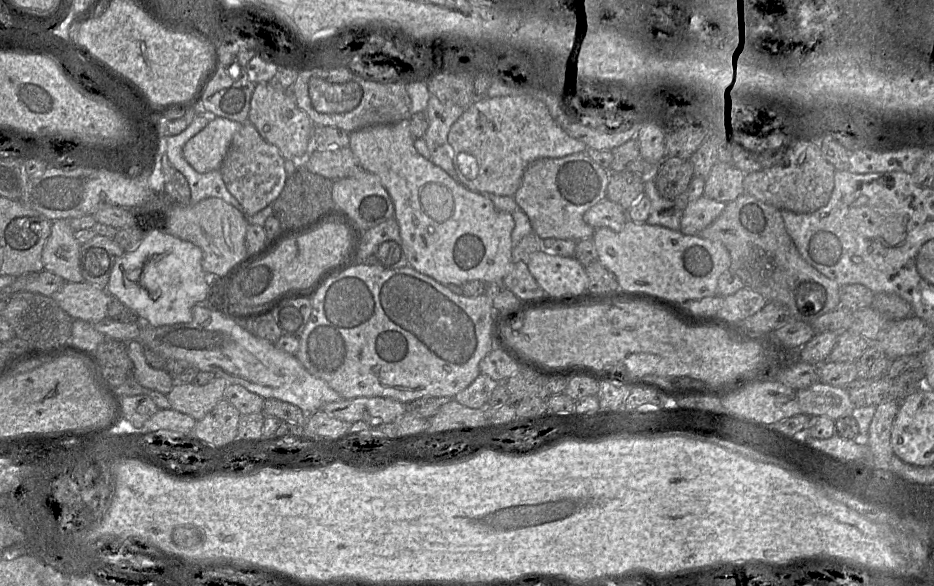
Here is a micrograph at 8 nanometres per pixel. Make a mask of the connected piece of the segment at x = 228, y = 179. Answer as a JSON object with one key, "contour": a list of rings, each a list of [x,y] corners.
{"contour":[[[249,121],[242,123],[232,138],[220,171],[228,191],[244,207],[245,216],[255,215],[279,196],[287,178],[284,161],[277,147],[266,142]]]}

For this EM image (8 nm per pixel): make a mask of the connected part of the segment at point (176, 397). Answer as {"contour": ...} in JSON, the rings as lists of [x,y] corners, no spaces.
{"contour":[[[215,377],[206,385],[186,383],[175,385],[166,395],[171,409],[191,416],[196,421],[201,420],[216,404],[224,399],[227,381]]]}

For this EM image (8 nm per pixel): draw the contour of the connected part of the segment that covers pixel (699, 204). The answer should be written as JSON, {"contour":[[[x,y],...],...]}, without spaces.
{"contour":[[[704,195],[688,202],[681,217],[679,231],[685,235],[698,235],[723,212],[725,206],[725,203]]]}

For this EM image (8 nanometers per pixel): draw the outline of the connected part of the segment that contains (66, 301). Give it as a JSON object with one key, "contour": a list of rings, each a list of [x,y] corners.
{"contour":[[[65,282],[51,297],[71,318],[96,323],[108,317],[109,295],[88,282]]]}

